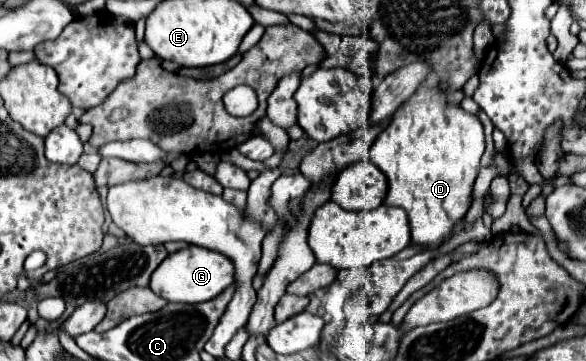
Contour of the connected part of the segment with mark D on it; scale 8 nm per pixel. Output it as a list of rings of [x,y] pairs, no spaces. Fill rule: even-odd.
[[[419,87],[419,91],[401,105],[391,121],[391,127],[371,145],[371,163],[379,167],[389,183],[385,205],[403,207],[411,221],[411,243],[437,249],[451,233],[453,227],[467,215],[473,203],[473,183],[479,173],[479,161],[485,151],[485,137],[481,121],[457,105],[447,105],[445,93],[439,95],[435,87]]]

